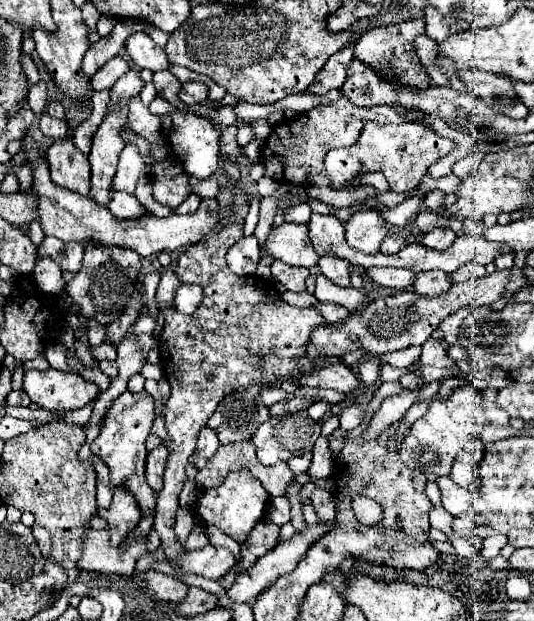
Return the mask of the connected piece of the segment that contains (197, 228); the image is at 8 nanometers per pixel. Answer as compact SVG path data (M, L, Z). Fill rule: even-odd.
M25 137L25 147L29 149L27 161L33 165L33 185L39 191L39 209L41 209L41 229L45 235L57 237L65 243L77 241L83 247L89 243L103 245L103 247L123 247L133 249L141 257L157 255L161 251L177 251L181 247L197 243L201 237L205 237L217 223L219 223L219 205L215 199L203 199L197 213L193 215L169 215L165 219L157 219L153 215L145 217L145 221L117 221L109 209L103 209L93 199L85 195L77 195L69 189L53 185L49 179L49 165L39 153L39 145L33 137Z

